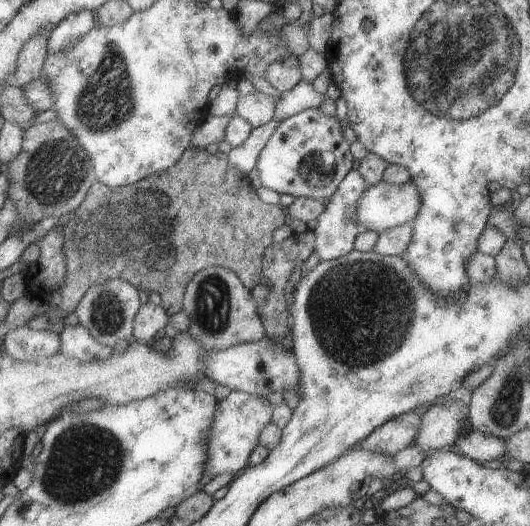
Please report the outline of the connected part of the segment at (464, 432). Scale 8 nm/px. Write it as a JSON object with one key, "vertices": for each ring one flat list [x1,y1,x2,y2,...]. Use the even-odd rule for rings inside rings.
{"vertices":[[467,419,462,421,462,425,458,429,453,449,460,455,465,455,482,463,492,461,492,459,507,459,506,441,490,434,480,433,476,429,471,429]]}

